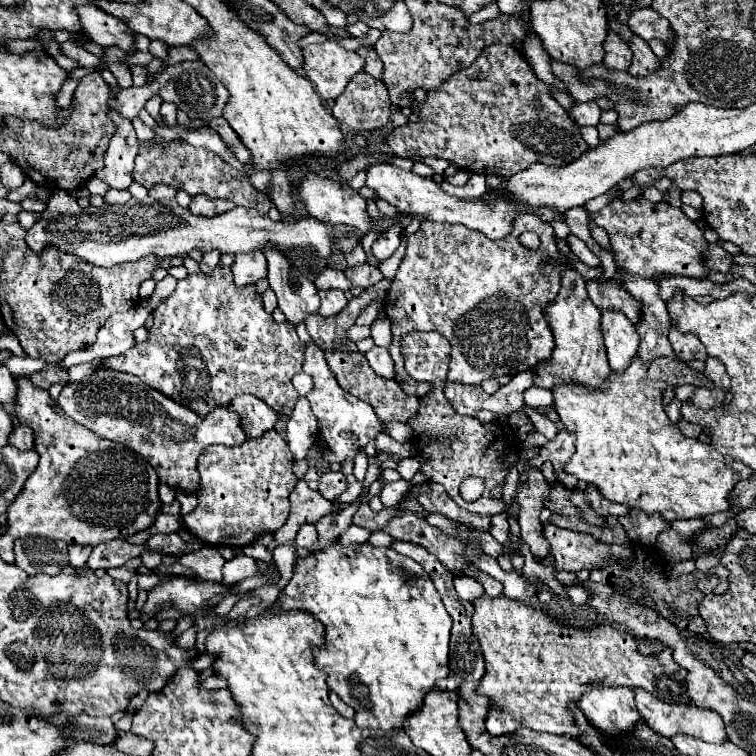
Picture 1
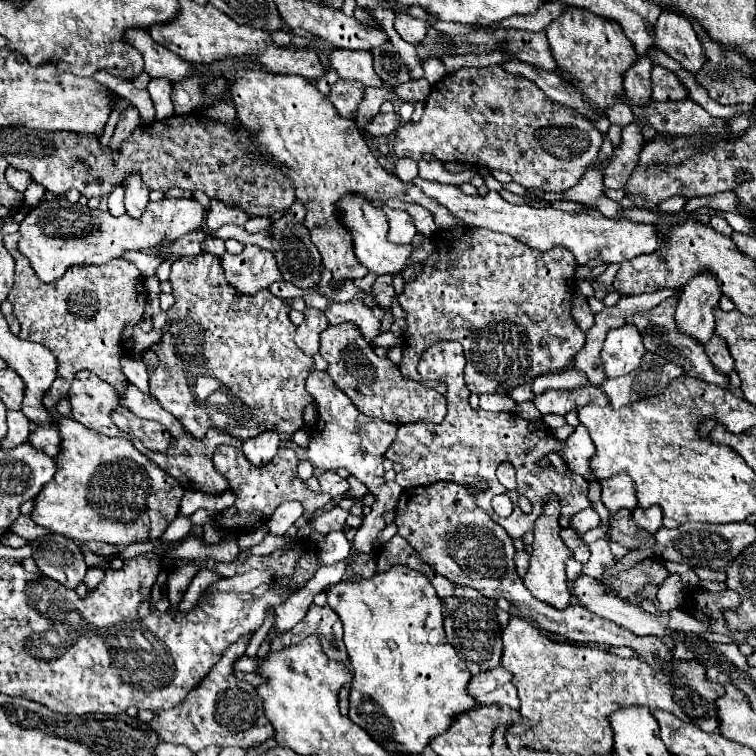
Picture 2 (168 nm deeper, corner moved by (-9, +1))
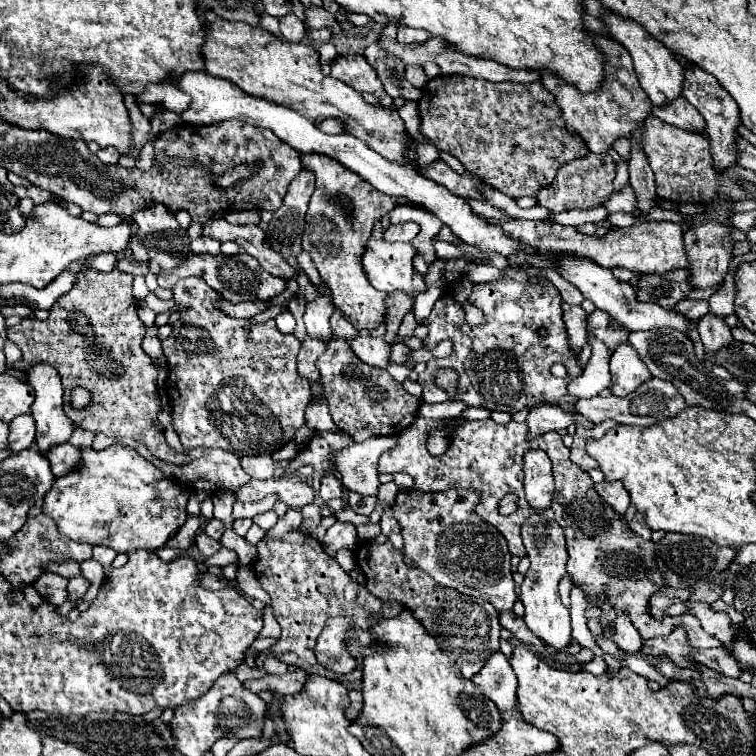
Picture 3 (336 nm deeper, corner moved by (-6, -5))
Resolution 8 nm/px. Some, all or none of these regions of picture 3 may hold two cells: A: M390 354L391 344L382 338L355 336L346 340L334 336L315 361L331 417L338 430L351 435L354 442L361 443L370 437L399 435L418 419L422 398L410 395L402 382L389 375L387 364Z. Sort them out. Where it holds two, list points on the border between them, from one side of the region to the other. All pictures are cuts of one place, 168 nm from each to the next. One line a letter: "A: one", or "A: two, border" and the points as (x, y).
A: two, border (346, 340), (350, 349), (361, 360), (374, 366), (386, 368)

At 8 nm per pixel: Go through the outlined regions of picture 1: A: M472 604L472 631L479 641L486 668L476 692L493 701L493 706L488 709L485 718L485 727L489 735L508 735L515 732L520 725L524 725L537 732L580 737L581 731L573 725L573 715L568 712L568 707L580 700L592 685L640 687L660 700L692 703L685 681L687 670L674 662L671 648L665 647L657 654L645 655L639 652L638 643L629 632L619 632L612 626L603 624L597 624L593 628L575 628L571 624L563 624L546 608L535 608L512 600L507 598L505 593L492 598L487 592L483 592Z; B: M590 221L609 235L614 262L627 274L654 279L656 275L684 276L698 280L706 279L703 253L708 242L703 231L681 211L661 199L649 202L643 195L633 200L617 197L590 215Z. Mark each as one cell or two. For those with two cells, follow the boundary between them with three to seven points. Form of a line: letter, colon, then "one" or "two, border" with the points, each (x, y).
A: one
B: one

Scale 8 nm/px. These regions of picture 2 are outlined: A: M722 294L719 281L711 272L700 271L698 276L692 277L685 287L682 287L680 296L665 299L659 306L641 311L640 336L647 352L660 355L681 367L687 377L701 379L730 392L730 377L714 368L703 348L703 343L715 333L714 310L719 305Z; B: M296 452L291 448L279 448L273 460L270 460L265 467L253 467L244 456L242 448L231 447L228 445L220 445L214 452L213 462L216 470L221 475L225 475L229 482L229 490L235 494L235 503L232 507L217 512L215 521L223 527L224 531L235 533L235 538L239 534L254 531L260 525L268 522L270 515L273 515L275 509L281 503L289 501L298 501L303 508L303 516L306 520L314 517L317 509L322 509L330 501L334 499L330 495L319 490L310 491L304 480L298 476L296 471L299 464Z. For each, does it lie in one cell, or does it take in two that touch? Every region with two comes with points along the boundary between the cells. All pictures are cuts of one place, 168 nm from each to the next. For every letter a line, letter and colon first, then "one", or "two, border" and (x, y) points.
A: two, border (678, 297), (674, 314), (674, 320), (678, 329), (702, 344)
B: one

